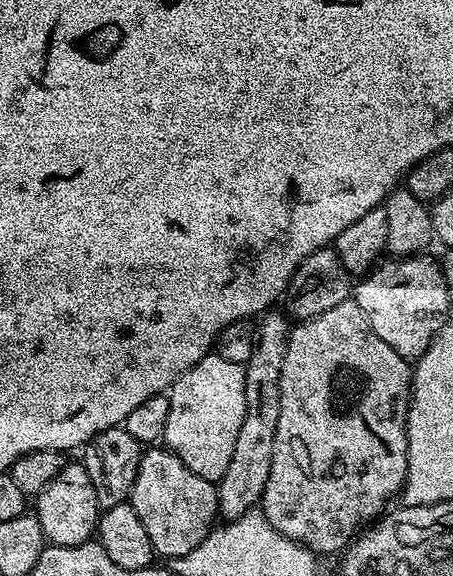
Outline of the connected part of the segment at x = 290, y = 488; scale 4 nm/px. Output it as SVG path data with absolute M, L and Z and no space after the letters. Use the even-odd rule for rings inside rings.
M352 299L327 310L327 314L300 321L290 331L287 358L283 358L279 426L275 430L271 474L259 505L276 532L314 554L340 553L366 525L386 511L385 503L405 486L409 465L405 419L409 416L412 382L410 361L395 354L371 330L363 310Z

